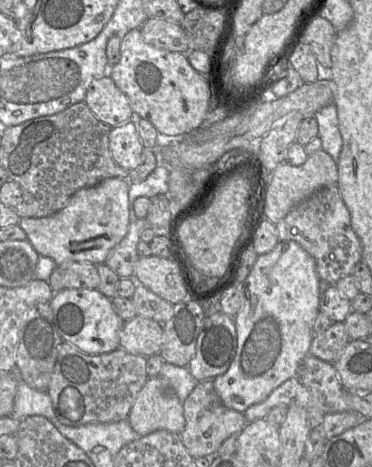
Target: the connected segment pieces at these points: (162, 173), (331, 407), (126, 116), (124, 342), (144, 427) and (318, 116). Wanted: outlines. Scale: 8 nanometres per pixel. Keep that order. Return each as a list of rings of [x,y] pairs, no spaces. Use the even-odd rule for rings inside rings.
[[[159,160],[156,168],[141,182],[130,183],[129,187],[129,216],[130,222],[136,221],[134,202],[140,196],[150,199],[158,194],[166,194],[169,188],[169,174],[171,168]]]
[[[311,354],[302,360],[296,373],[290,379],[273,390],[263,402],[250,406],[243,414],[247,423],[251,423],[257,419],[265,418],[268,412],[278,405],[287,407],[296,405],[307,410],[317,408],[324,415],[351,411],[347,403],[346,389],[339,379],[334,365]]]
[[[109,74],[92,81],[84,102],[101,122],[111,128],[134,118],[128,97]]]
[[[136,315],[119,332],[120,348],[135,355],[159,354],[164,342],[163,323]]]
[[[159,376],[149,377],[138,393],[128,421],[141,436],[156,430],[181,433],[185,427],[183,402],[172,390],[163,392]]]
[[[331,103],[323,107],[315,113],[314,117],[318,123],[318,137],[322,141],[322,149],[337,163],[343,140],[339,130],[336,105]]]

